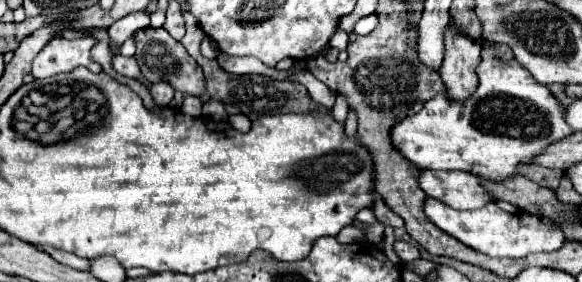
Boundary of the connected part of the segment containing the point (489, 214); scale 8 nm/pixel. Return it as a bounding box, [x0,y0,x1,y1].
[423,197,565,257]

